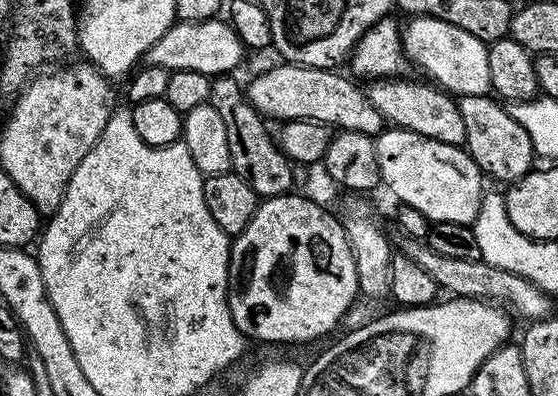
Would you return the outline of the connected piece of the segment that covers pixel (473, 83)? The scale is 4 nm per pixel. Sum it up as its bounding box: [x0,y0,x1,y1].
[402,17,490,97]

